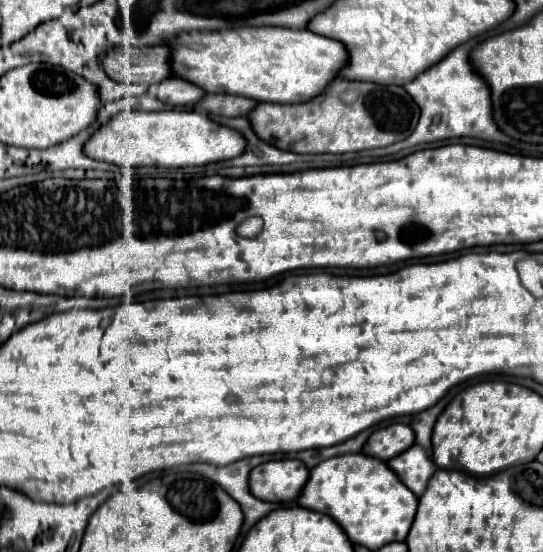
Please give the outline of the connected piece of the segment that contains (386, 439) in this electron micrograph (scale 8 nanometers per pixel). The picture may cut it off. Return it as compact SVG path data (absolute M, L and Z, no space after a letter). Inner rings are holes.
M389 424L385 428L375 430L369 436L367 444L363 446L363 454L381 460L391 460L413 444L415 444L415 434L407 424Z

